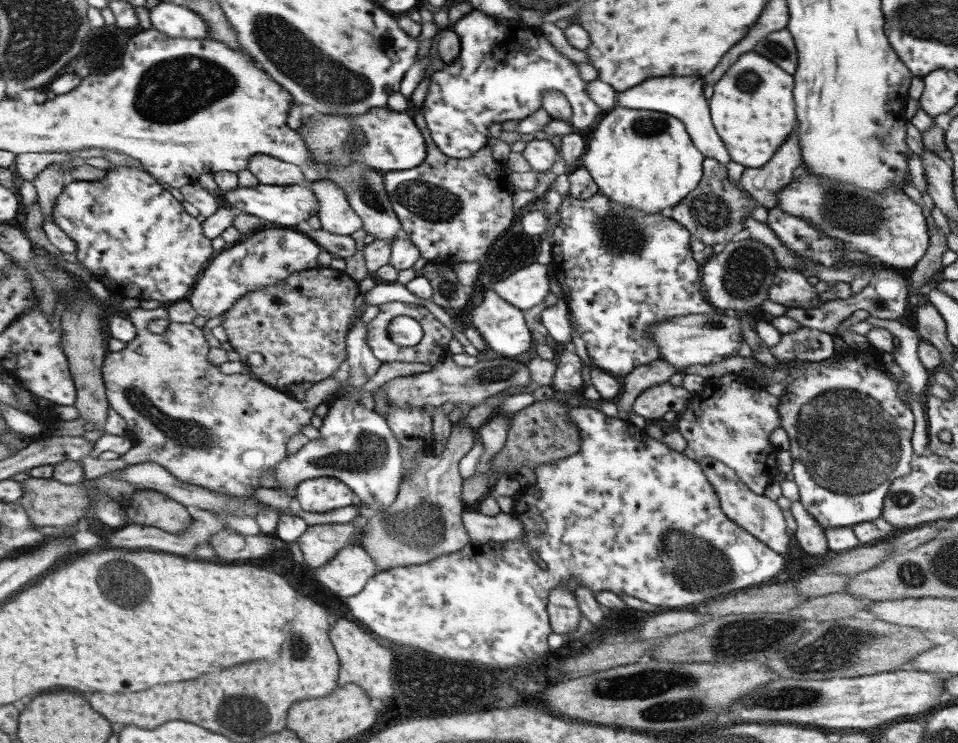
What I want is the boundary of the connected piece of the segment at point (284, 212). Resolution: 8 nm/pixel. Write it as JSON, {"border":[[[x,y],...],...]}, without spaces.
{"border":[[[306,182],[285,186],[257,183],[249,188],[237,185],[234,189],[221,193],[229,206],[238,208],[241,212],[250,214],[250,216],[256,216],[267,222],[274,222],[279,226],[288,228],[295,228],[298,222],[307,220],[310,216],[316,215],[317,212],[317,199],[309,190]]]}

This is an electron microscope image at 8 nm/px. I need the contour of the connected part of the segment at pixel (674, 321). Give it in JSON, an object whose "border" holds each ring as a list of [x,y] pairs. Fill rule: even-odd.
{"border":[[[721,312],[688,314],[652,324],[648,328],[648,336],[657,346],[660,358],[669,362],[676,372],[683,372],[685,368],[694,364],[709,364],[716,361],[715,358],[735,355],[740,342],[743,341],[739,327],[739,319]]]}

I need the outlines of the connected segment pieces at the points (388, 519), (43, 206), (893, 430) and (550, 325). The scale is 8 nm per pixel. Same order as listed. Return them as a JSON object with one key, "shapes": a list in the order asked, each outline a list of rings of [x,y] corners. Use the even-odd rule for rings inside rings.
{"shapes":[[[[469,427],[451,428],[441,455],[415,458],[413,470],[398,486],[394,502],[382,512],[368,517],[359,546],[373,559],[378,571],[423,564],[438,556],[457,552],[471,542],[461,521],[462,480],[458,474],[458,463],[470,450],[474,438],[475,430]]],[[[53,163],[48,164],[41,172],[38,172],[31,181],[36,190],[36,201],[44,221],[52,221],[51,211],[55,198],[63,188],[63,177],[62,168]]],[[[869,344],[867,347],[861,349],[849,347],[837,359],[833,358],[835,355],[833,354],[831,357],[820,360],[819,362],[780,361],[781,368],[775,369],[758,363],[759,372],[754,373],[745,369],[741,371],[746,377],[765,378],[766,384],[768,385],[777,384],[777,382],[783,382],[785,384],[784,394],[778,398],[777,414],[780,418],[779,426],[785,430],[789,442],[788,451],[792,458],[791,474],[789,477],[798,489],[799,502],[811,514],[811,518],[815,518],[815,522],[821,526],[822,531],[827,530],[827,528],[849,528],[861,524],[861,522],[873,522],[873,520],[880,517],[883,499],[885,499],[891,482],[897,477],[909,474],[910,463],[914,458],[909,441],[913,428],[913,415],[909,407],[897,395],[896,389],[899,388],[899,384],[890,380],[885,375],[882,369],[883,363],[879,357],[881,353],[879,349],[872,348]]],[[[559,298],[551,307],[545,307],[539,315],[541,326],[554,340],[556,346],[571,347],[571,327],[567,320],[568,308],[566,302]]]]}

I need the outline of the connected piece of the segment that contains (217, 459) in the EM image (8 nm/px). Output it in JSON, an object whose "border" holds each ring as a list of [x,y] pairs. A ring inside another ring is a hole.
{"border":[[[165,306],[153,309],[129,308],[127,318],[135,327],[136,335],[120,351],[107,352],[101,367],[108,406],[126,422],[126,433],[134,441],[127,453],[118,458],[127,465],[157,464],[177,481],[201,487],[211,493],[237,498],[253,497],[263,471],[273,469],[287,458],[287,440],[310,424],[315,407],[336,396],[346,386],[350,376],[349,365],[343,362],[327,378],[305,390],[303,400],[298,401],[279,387],[249,377],[246,370],[237,374],[223,374],[217,365],[206,358],[210,346],[202,335],[202,329],[193,323],[173,322]],[[156,318],[167,322],[167,327],[160,334],[147,329],[147,322]]]}

